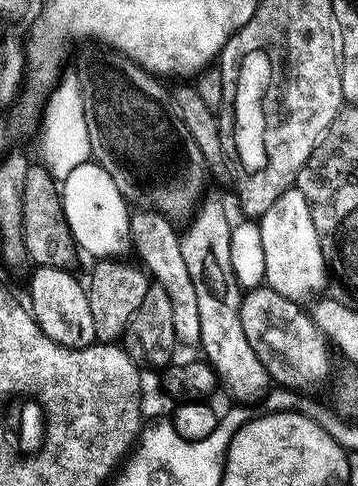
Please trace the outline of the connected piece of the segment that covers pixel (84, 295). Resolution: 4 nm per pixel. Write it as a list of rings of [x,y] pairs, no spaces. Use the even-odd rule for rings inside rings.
[[[52,260],[44,267],[44,274],[30,284],[32,306],[30,313],[40,326],[41,333],[59,346],[77,350],[96,342],[94,320],[90,316],[90,300],[83,281],[78,279],[75,269],[60,260]]]

